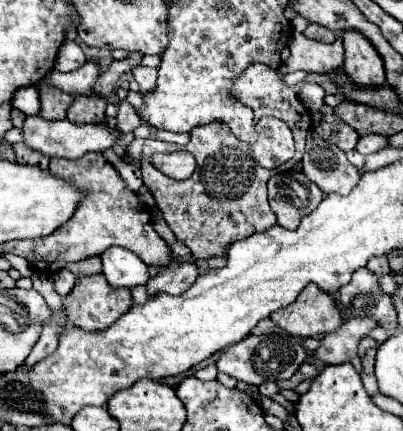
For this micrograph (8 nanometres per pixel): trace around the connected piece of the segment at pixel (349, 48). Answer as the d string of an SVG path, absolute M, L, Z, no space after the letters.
M345 31L343 45L343 71L347 73L347 77L361 87L381 87L385 83L385 69L375 47L371 47L371 43L365 37L361 37L359 31Z

